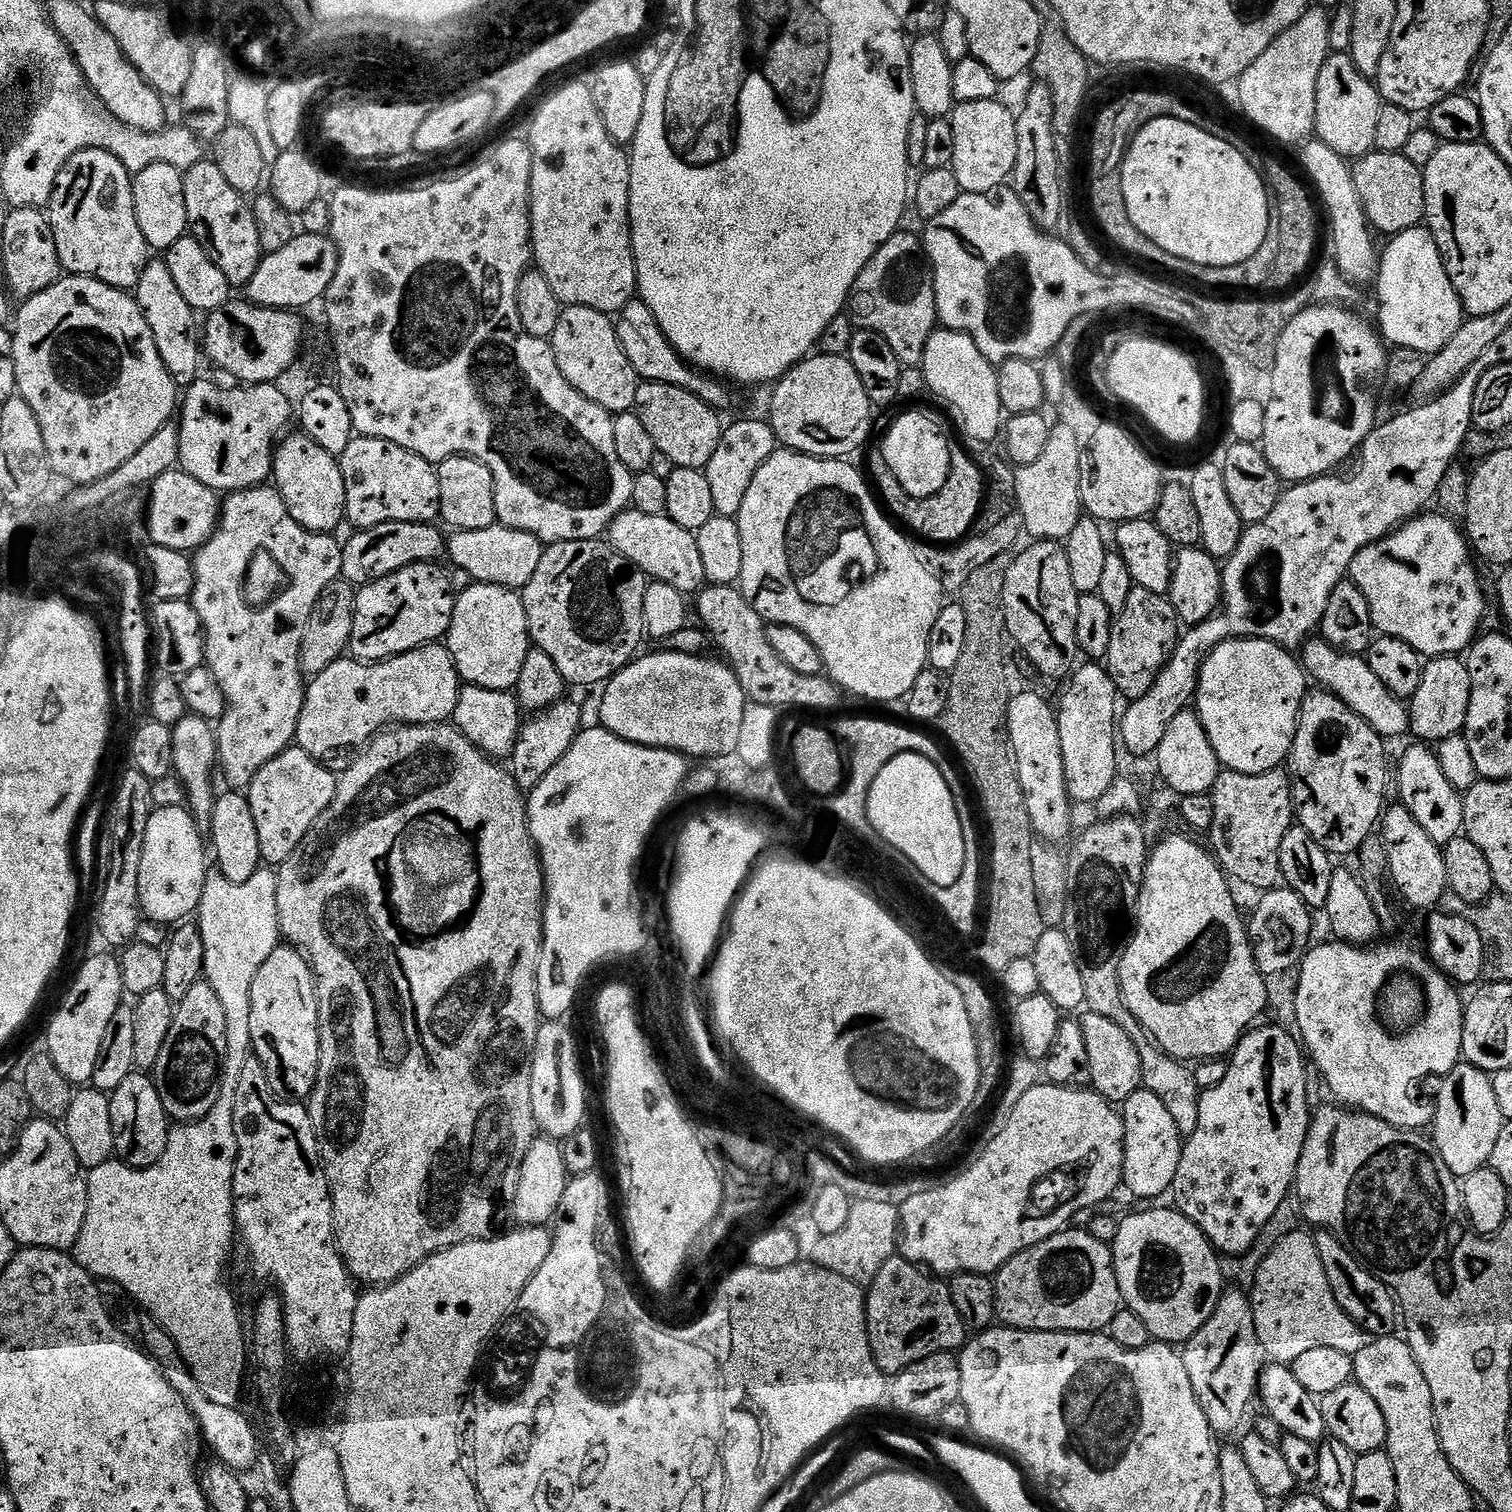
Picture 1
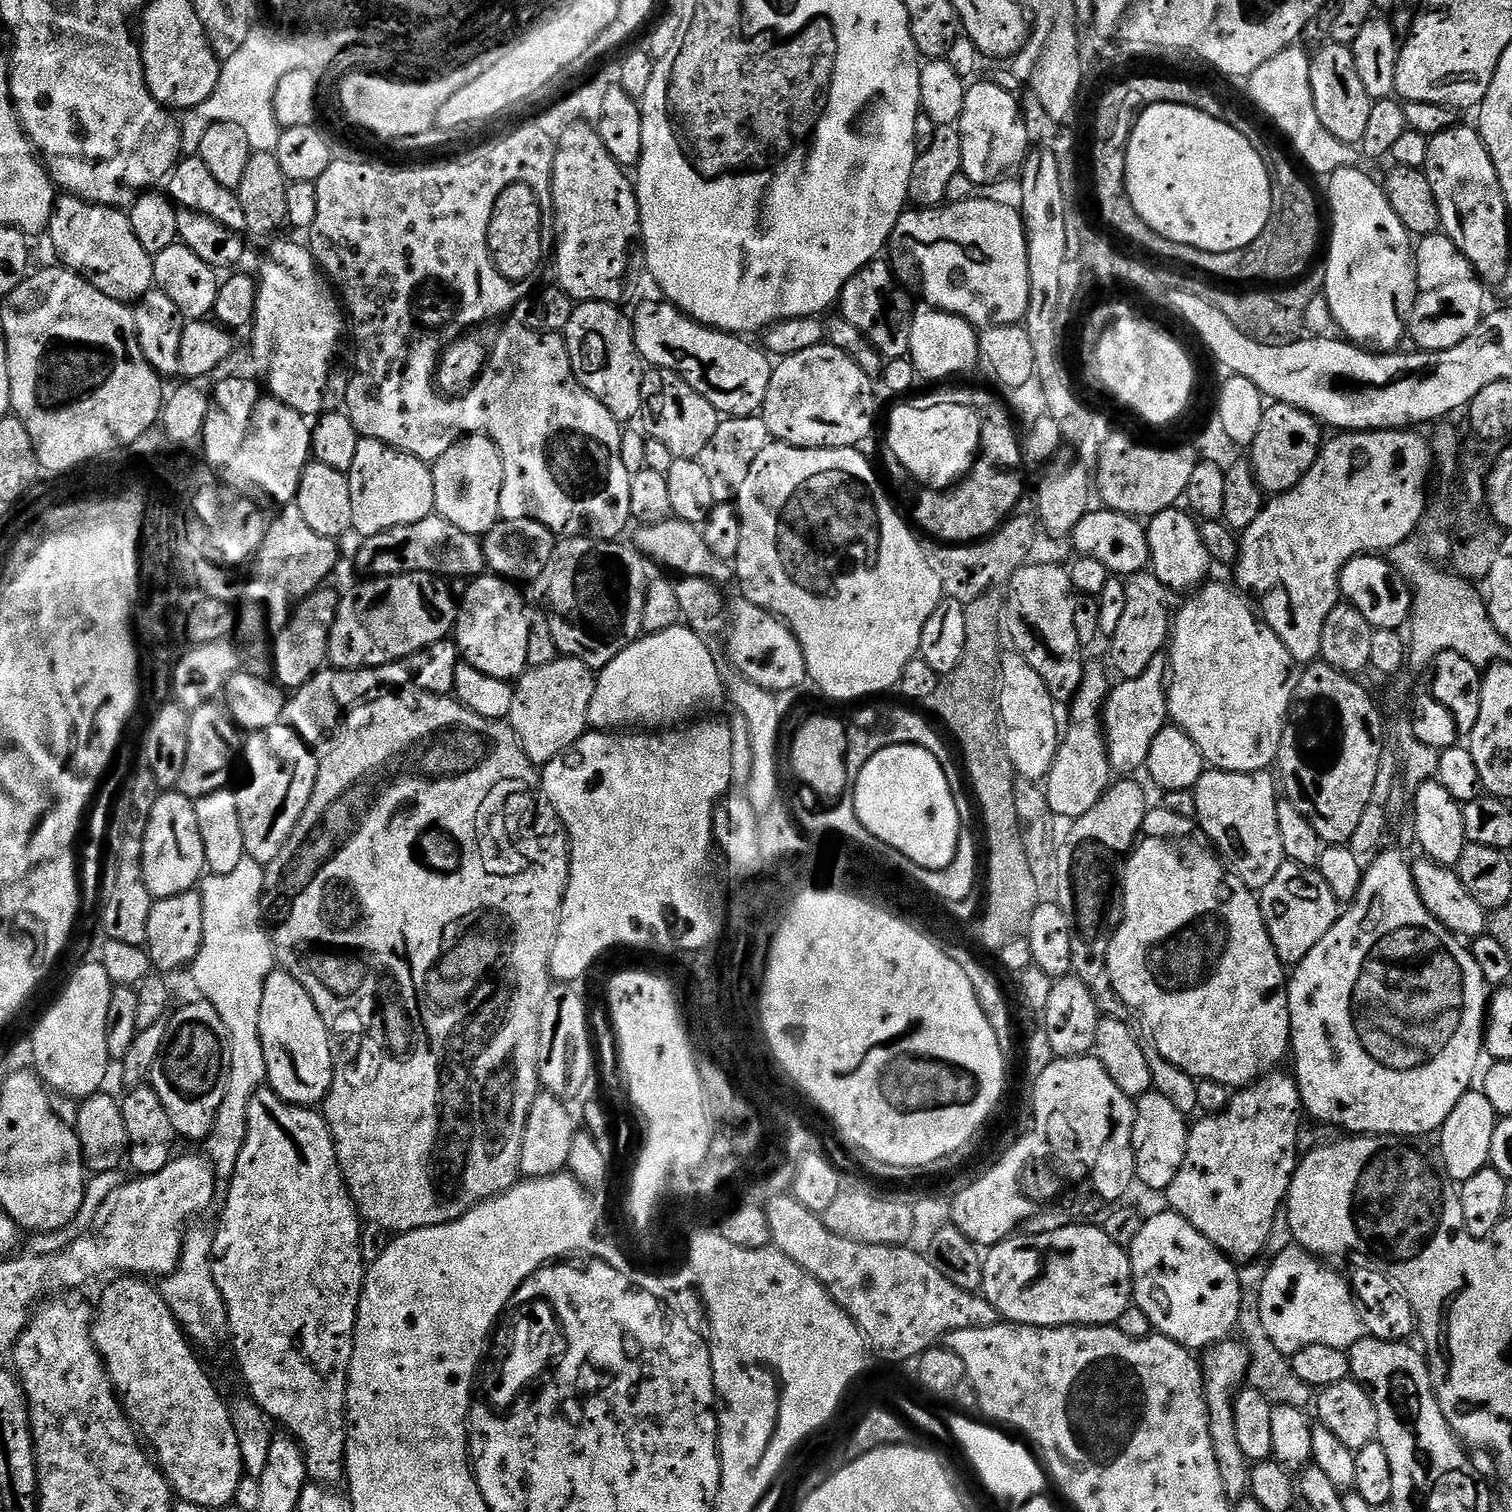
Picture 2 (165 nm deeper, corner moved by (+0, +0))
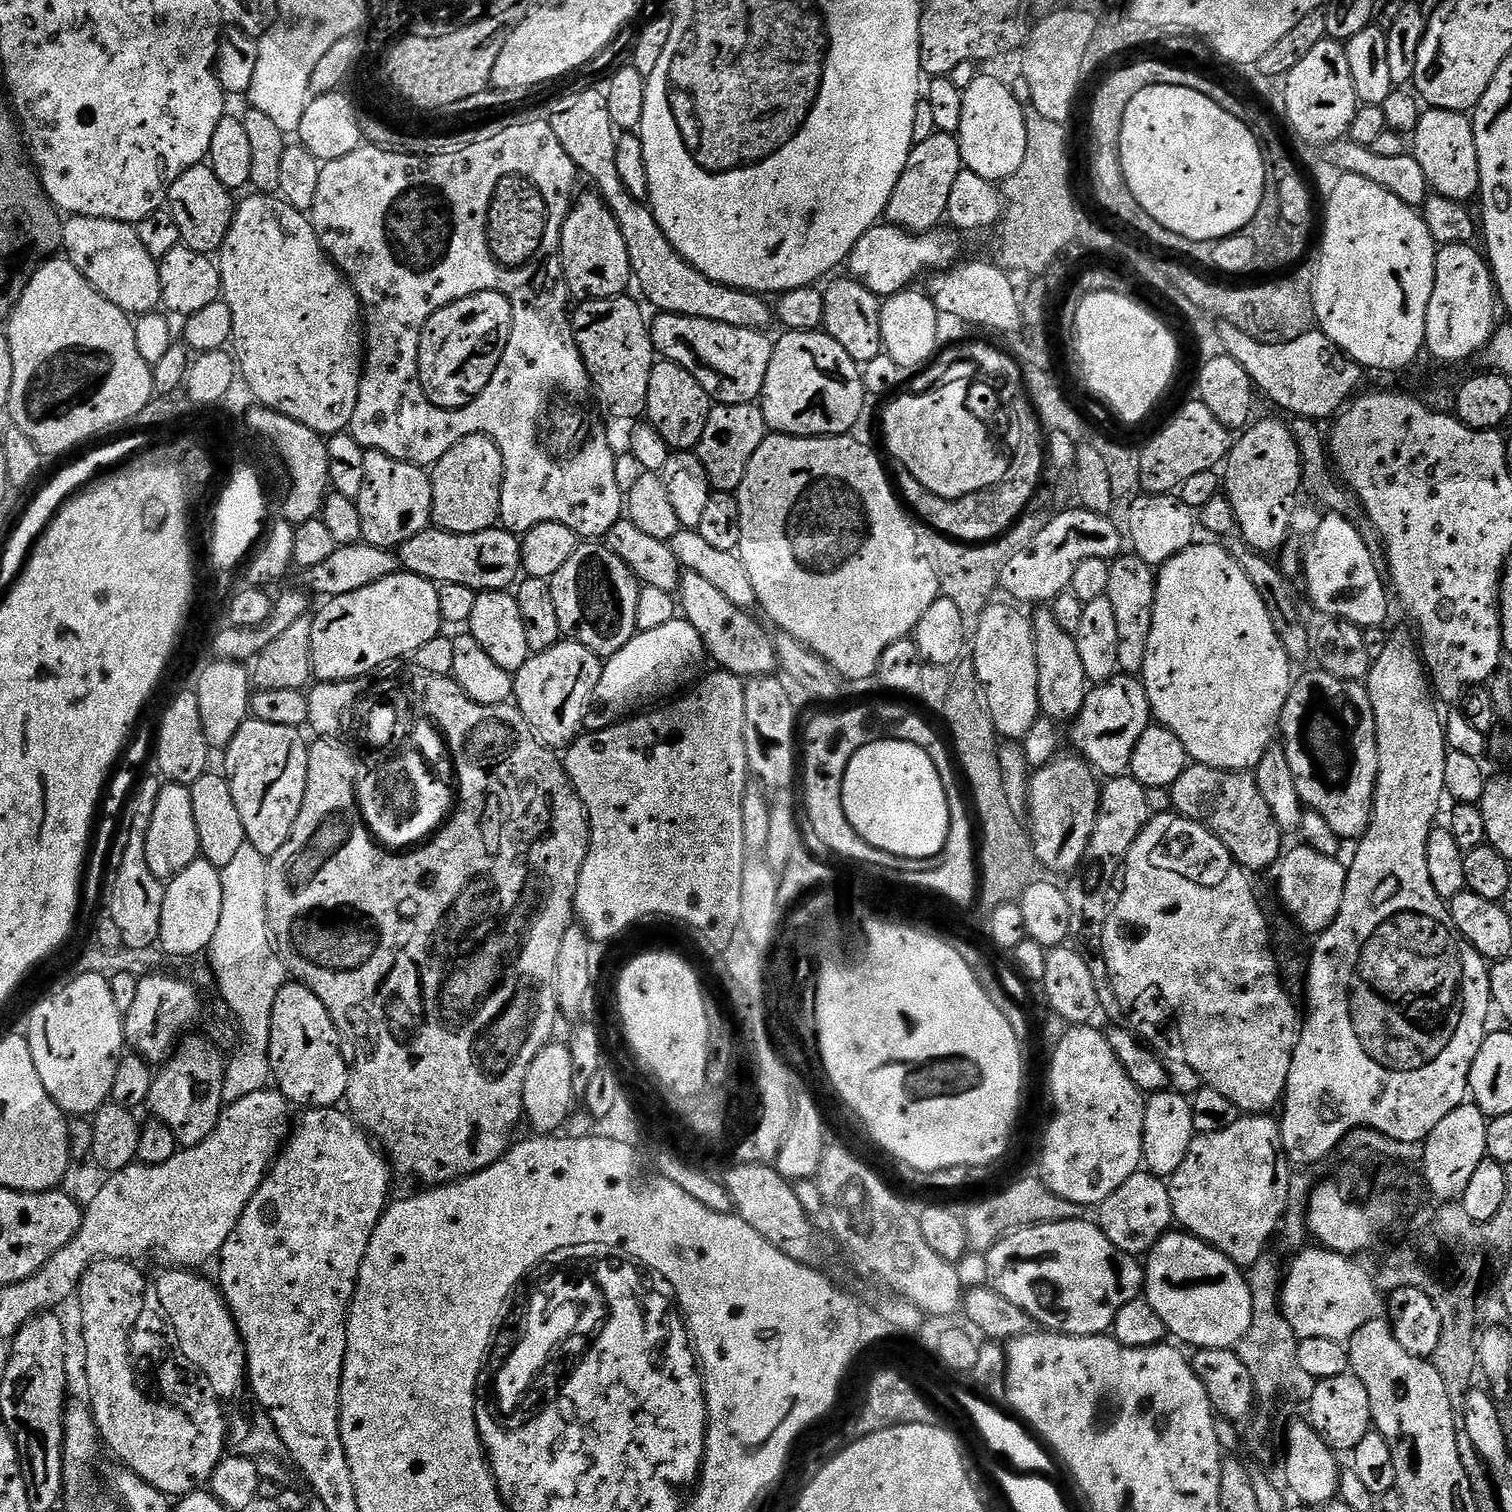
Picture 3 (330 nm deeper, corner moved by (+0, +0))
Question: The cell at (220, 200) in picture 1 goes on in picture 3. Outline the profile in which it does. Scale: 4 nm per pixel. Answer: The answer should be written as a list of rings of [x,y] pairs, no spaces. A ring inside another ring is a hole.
[[[196,164],[168,192],[167,211],[172,213],[174,222],[180,231],[182,243],[190,250],[205,254],[219,253],[224,239],[232,225],[234,211],[233,193],[214,174],[214,170],[207,164]]]

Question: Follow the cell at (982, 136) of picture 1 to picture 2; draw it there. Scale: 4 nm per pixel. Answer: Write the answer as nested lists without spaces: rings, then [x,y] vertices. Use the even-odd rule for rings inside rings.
[[[994,82],[988,84],[976,84],[964,93],[964,105],[958,125],[962,138],[962,171],[966,178],[970,178],[973,185],[996,184],[1003,176],[1008,176],[1017,171],[1023,165],[1030,151],[1030,141],[1024,115],[1020,112],[1020,102],[1015,95],[1002,90]]]

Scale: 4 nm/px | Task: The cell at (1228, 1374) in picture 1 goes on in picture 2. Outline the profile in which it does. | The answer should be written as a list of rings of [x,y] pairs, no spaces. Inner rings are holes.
[[[1229,1338],[1213,1344],[1202,1356],[1204,1373],[1204,1397],[1208,1403],[1210,1438],[1214,1446],[1214,1458],[1218,1458],[1218,1474],[1222,1478],[1222,1490],[1226,1490],[1229,1501],[1244,1499],[1248,1492],[1250,1462],[1242,1454],[1238,1434],[1234,1430],[1234,1400],[1238,1389],[1247,1381],[1250,1354],[1239,1339]]]

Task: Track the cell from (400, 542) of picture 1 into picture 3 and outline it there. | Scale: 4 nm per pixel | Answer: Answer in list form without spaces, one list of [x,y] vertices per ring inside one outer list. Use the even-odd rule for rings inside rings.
[[[429,526],[422,534],[414,534],[410,542],[400,545],[398,559],[405,572],[413,572],[437,586],[458,582],[458,586],[470,586],[477,594],[511,589],[517,583],[516,575],[522,572],[517,533],[508,532],[502,526],[493,526],[478,534],[454,534]]]

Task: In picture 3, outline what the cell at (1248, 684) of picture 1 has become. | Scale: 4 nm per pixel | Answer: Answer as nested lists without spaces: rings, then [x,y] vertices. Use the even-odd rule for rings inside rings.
[[[1193,542],[1186,550],[1174,554],[1164,564],[1159,565],[1156,572],[1156,593],[1154,594],[1154,608],[1152,610],[1152,621],[1150,622],[1150,634],[1146,642],[1146,654],[1144,655],[1144,671],[1142,683],[1144,685],[1144,696],[1152,708],[1155,723],[1176,735],[1178,742],[1188,751],[1189,761],[1205,764],[1211,768],[1225,768],[1227,772],[1243,772],[1255,769],[1256,763],[1262,758],[1262,754],[1273,743],[1272,731],[1277,731],[1280,723],[1280,715],[1286,706],[1288,692],[1294,683],[1292,669],[1294,664],[1288,659],[1280,644],[1279,636],[1271,625],[1270,614],[1259,596],[1258,590],[1254,590],[1246,570],[1234,562],[1234,558],[1224,549],[1223,543],[1208,542],[1212,544],[1200,544]]]

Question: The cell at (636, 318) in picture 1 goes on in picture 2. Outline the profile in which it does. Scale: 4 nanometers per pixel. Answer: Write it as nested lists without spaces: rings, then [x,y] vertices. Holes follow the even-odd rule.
[[[663,298],[656,300],[644,300],[636,308],[636,313],[631,313],[632,333],[634,334],[634,346],[638,350],[641,360],[645,365],[653,368],[665,368],[674,374],[678,374],[710,406],[714,406],[725,417],[729,416],[755,416],[763,409],[766,390],[770,390],[770,378],[774,367],[769,353],[763,347],[755,348],[752,344],[747,344],[745,337],[731,332],[719,332],[716,328],[708,328],[704,324],[699,324],[697,320],[692,320],[680,311],[674,304],[669,304]]]

